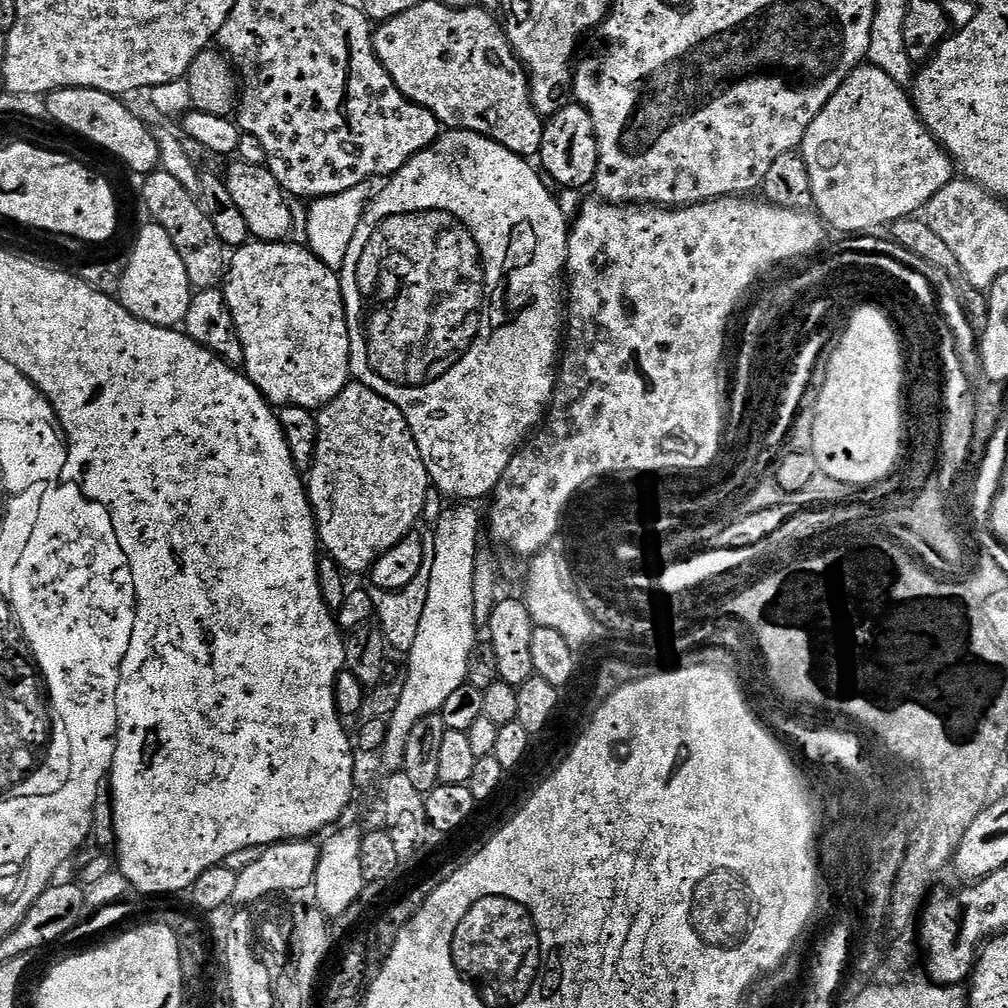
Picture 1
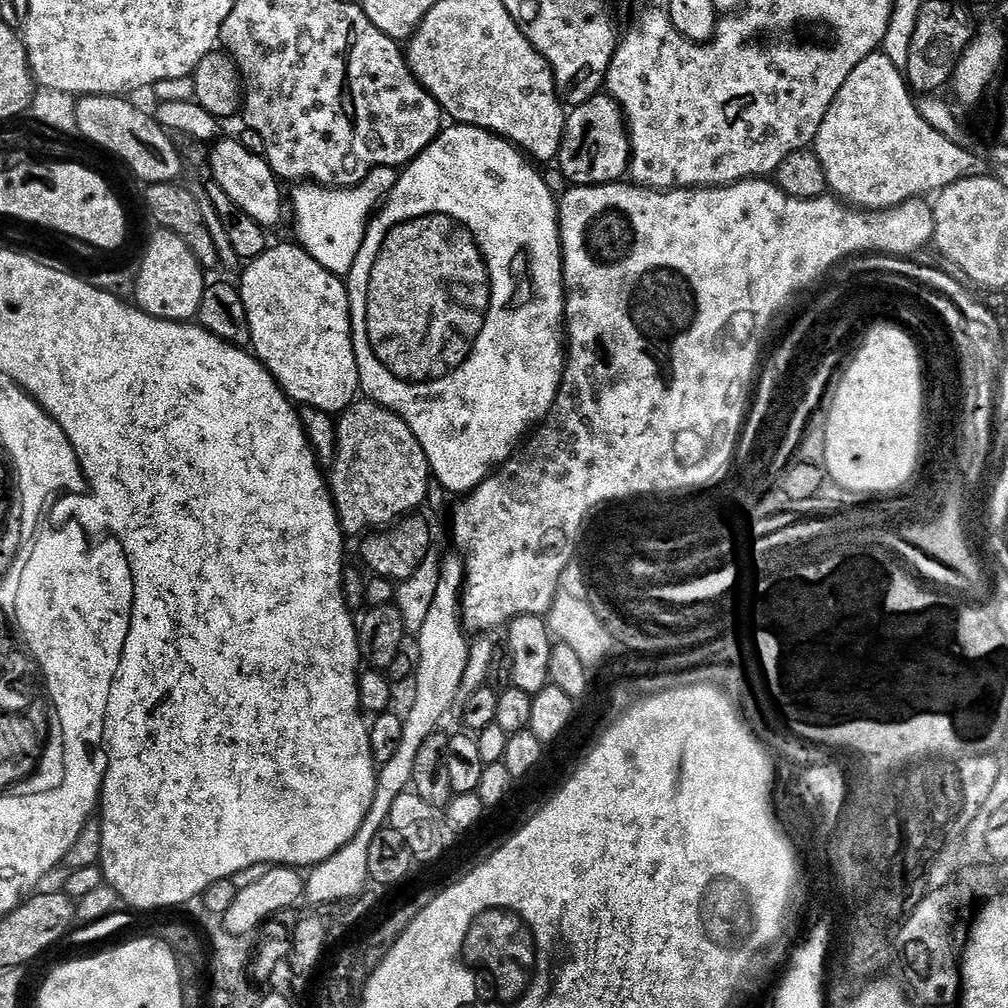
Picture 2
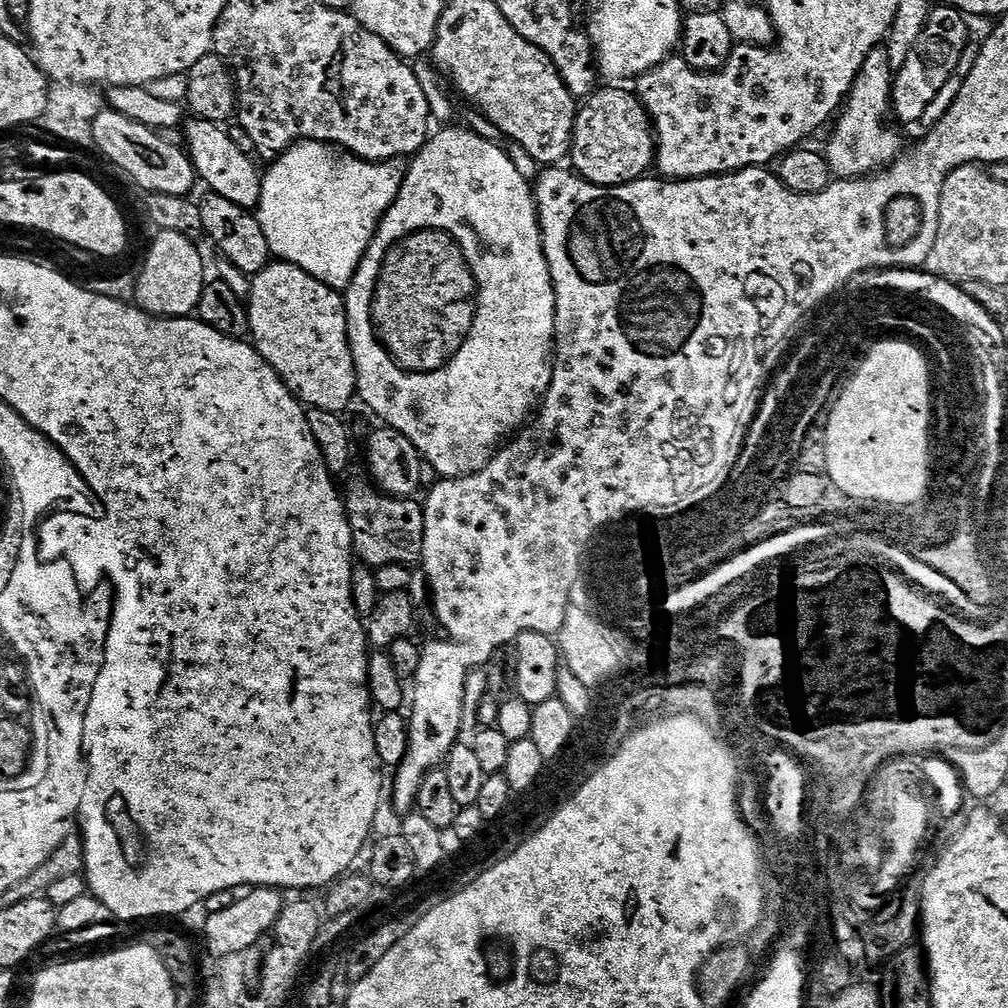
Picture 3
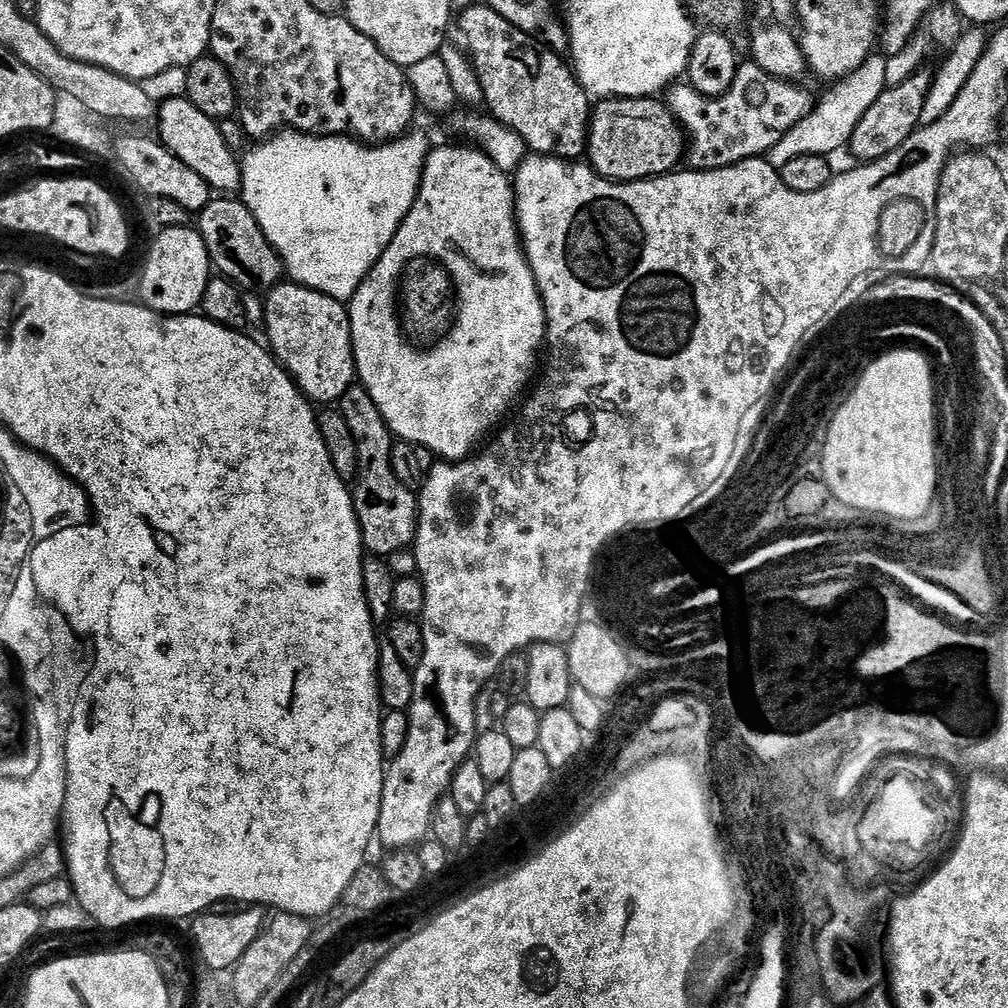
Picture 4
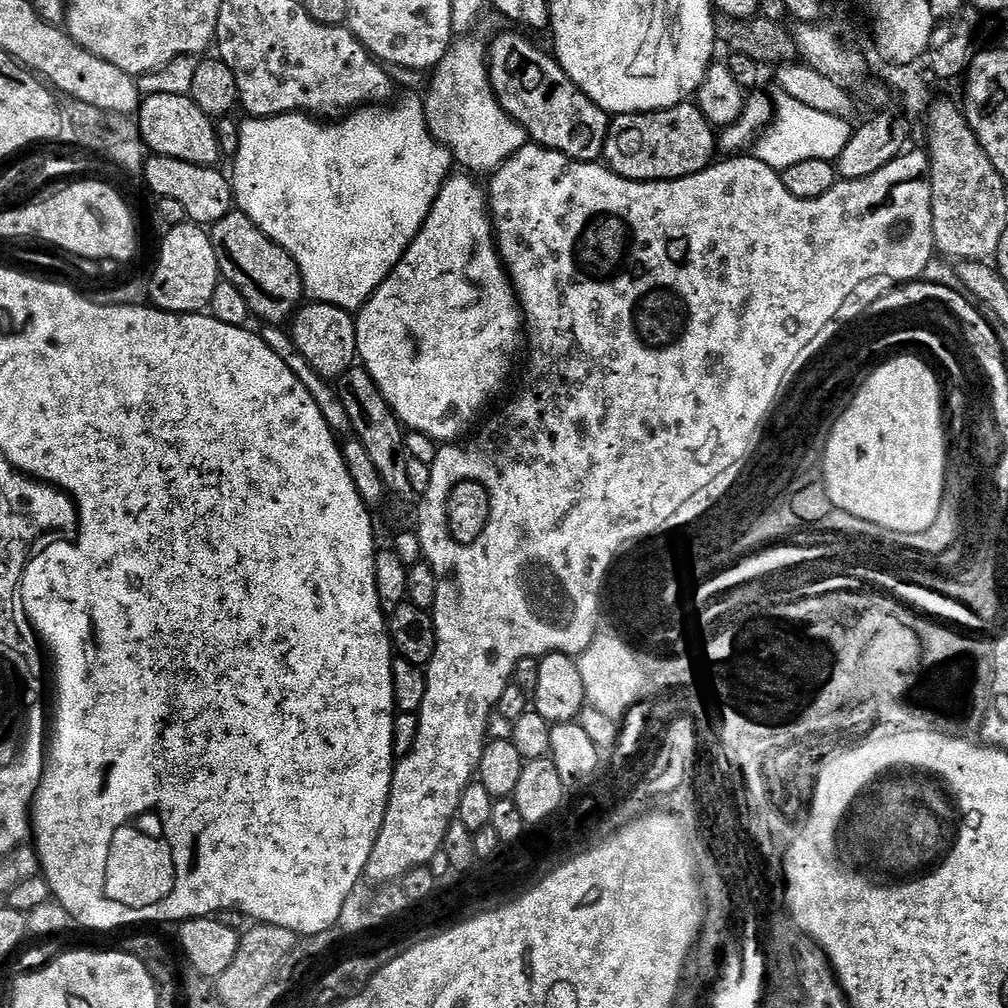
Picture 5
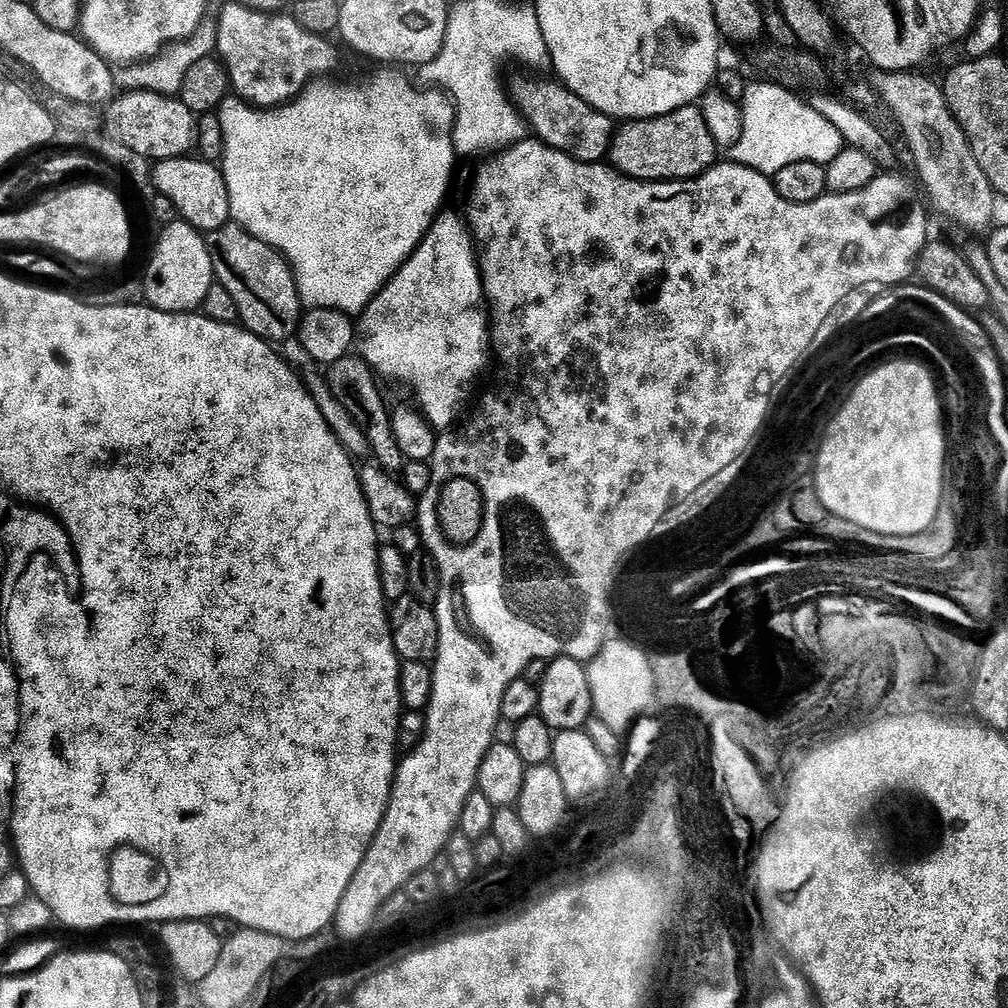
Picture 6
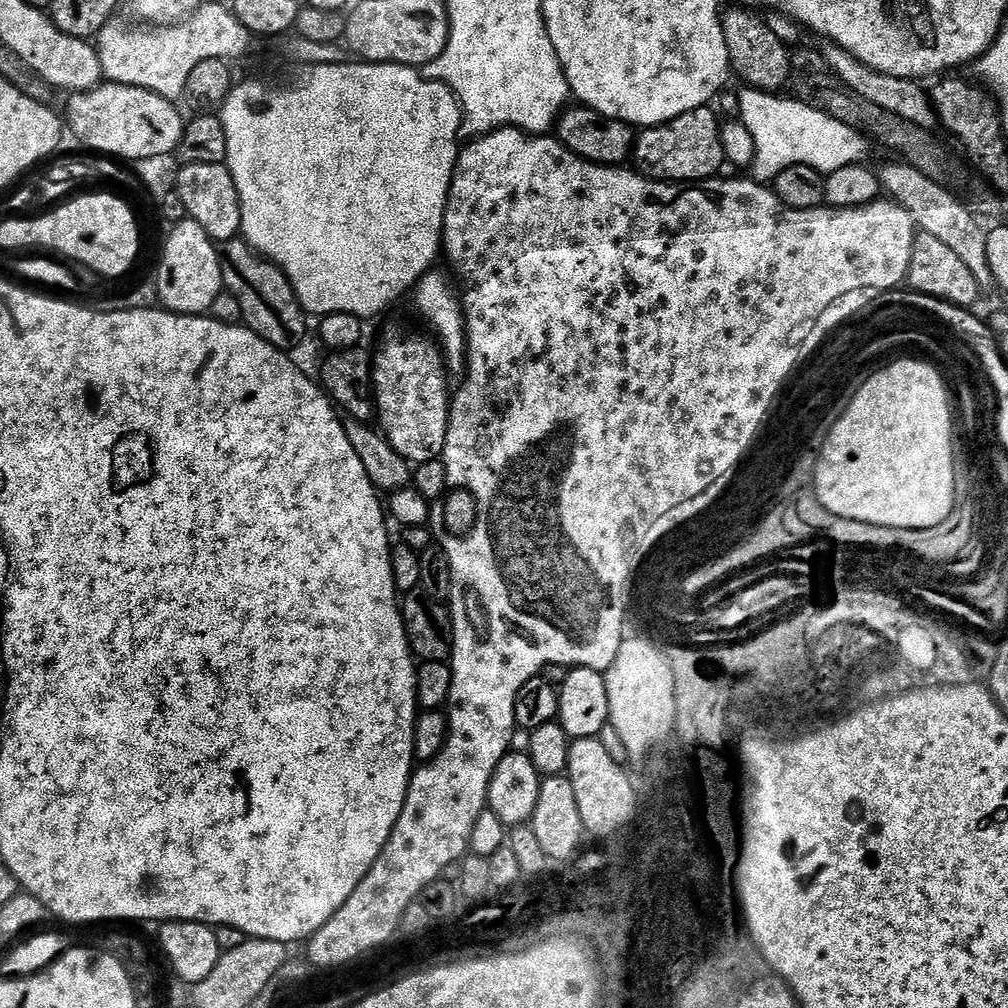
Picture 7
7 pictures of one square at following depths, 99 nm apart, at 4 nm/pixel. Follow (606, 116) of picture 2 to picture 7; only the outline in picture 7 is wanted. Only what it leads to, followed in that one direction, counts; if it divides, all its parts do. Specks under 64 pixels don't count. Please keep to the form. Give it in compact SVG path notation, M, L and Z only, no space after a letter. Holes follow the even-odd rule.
M705 106L698 110L690 110L678 118L674 118L665 124L657 124L654 128L645 128L634 140L635 167L643 175L661 182L699 182L710 180L717 175L720 167L725 167L724 151L722 150L722 138L720 129L722 120L712 113L711 107Z

